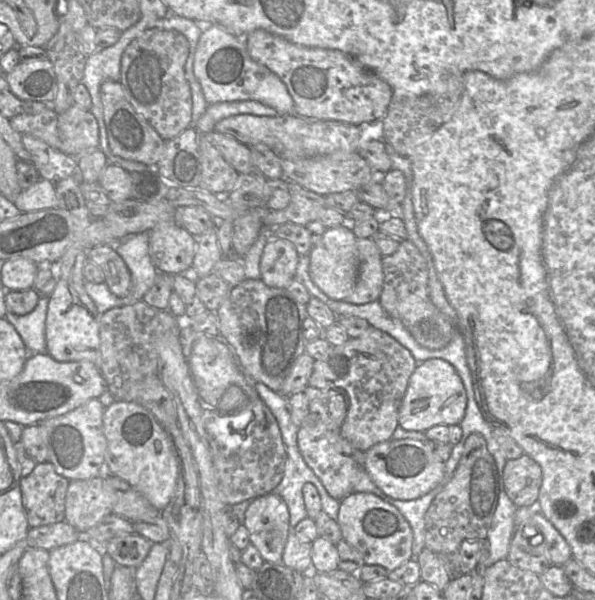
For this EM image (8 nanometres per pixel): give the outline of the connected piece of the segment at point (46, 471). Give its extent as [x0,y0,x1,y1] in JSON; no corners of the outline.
[20,464,71,528]

